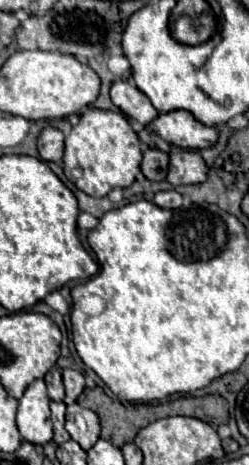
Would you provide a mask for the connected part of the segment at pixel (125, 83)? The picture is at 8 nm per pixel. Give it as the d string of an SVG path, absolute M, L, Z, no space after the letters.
M117 80L111 86L111 102L129 118L149 124L159 112L153 108L151 100L129 80Z

